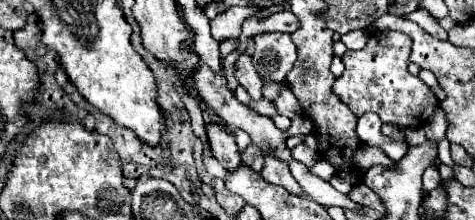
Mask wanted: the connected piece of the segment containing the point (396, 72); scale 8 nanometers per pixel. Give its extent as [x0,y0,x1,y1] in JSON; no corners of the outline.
[334,31,438,127]

